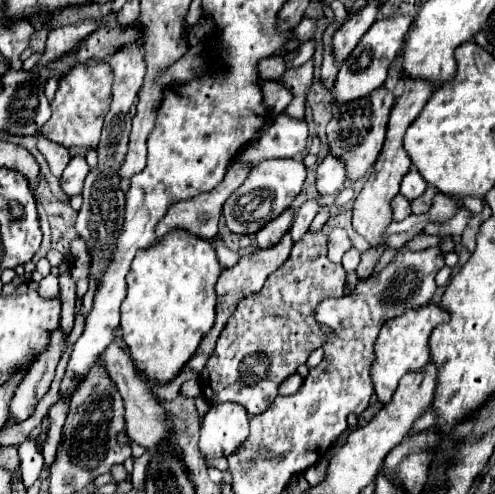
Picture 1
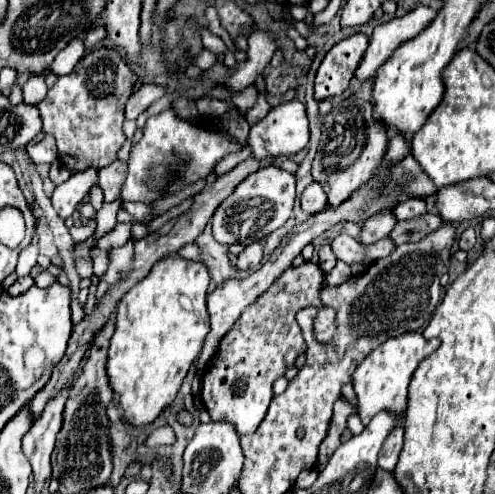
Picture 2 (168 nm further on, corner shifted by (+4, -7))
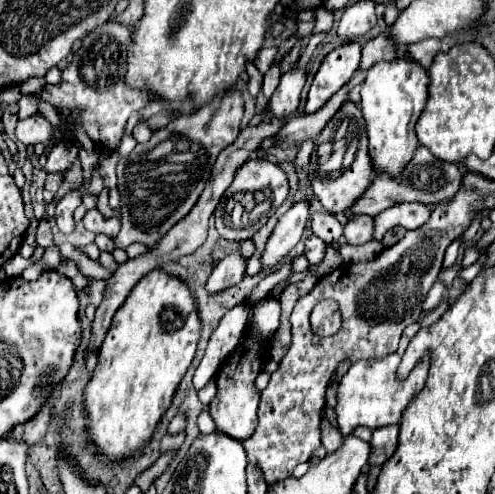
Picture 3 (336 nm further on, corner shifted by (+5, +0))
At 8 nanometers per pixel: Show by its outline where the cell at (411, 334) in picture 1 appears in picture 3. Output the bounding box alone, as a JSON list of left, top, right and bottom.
[335,354,429,436]

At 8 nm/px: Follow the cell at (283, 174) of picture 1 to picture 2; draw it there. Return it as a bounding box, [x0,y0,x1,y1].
[212,165,296,245]

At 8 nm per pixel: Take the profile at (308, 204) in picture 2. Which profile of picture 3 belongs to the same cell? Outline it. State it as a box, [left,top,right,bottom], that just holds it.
[261,200,309,270]

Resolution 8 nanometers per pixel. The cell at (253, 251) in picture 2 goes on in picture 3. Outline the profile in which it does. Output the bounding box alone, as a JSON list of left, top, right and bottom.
[205,250,245,294]

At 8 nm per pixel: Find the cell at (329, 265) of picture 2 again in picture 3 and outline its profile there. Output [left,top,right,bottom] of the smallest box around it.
[305,236,325,264]

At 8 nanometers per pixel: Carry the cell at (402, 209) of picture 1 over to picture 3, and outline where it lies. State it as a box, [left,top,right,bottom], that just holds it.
[343,216,373,244]

